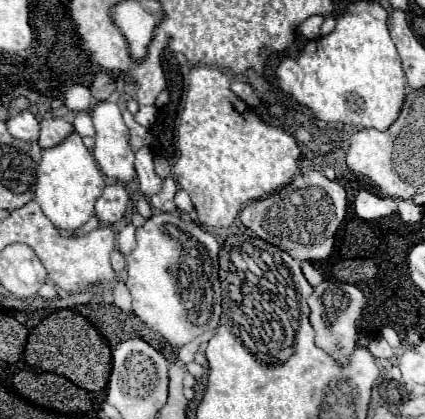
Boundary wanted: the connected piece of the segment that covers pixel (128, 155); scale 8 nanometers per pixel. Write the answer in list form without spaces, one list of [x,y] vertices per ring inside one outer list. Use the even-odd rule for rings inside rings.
[[[98,102],[90,110],[96,128],[96,146],[92,150],[94,160],[108,178],[130,182],[136,174],[134,152],[130,148],[130,132],[122,120],[118,104]]]

